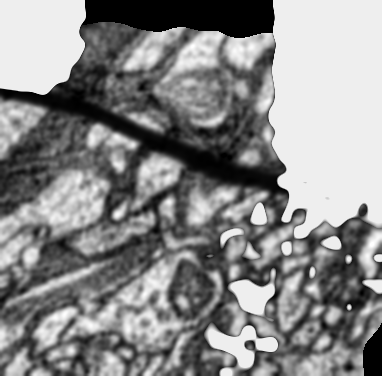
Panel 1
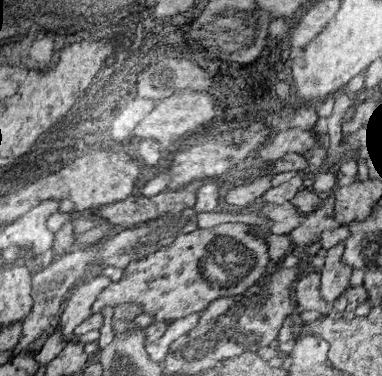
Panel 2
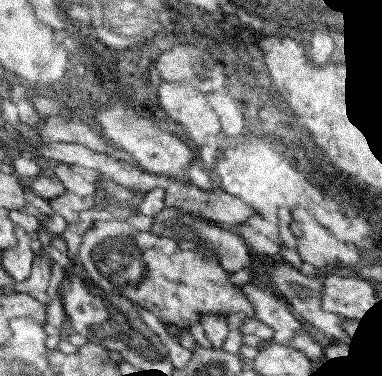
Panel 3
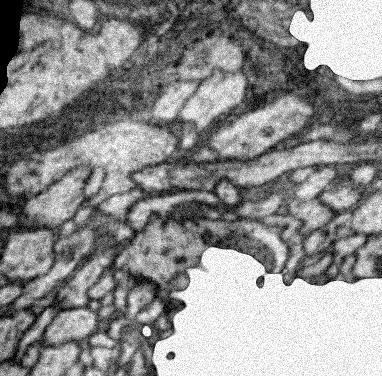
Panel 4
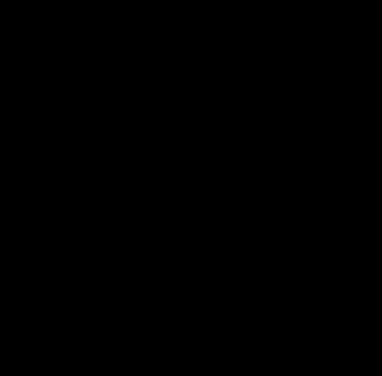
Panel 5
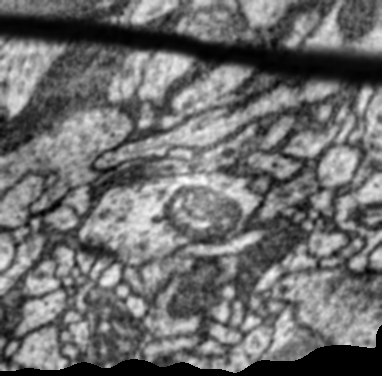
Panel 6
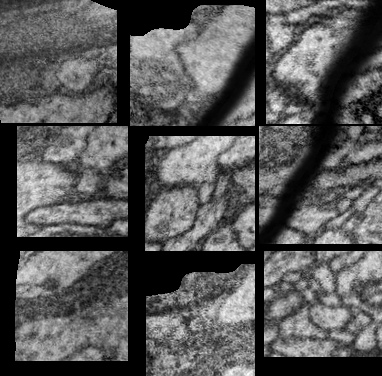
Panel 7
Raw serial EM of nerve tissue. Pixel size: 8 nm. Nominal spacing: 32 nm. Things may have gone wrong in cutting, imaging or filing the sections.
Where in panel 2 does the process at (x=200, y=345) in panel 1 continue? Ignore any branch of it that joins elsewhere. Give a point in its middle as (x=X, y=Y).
(x=233, y=326)

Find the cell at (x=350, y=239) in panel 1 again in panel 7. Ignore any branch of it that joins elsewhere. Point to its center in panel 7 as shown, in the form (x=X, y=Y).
(x=373, y=287)

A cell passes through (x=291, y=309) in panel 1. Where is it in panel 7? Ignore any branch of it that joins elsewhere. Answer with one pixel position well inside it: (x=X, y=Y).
(x=328, y=318)

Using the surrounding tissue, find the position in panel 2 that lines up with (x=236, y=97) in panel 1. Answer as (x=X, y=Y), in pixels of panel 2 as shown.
(x=271, y=31)

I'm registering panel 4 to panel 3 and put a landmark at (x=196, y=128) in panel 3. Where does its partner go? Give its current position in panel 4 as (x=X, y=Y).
(x=205, y=116)

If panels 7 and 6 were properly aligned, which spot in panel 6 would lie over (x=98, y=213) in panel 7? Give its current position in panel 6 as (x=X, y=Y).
(x=158, y=145)

